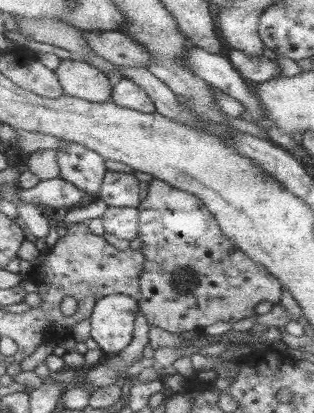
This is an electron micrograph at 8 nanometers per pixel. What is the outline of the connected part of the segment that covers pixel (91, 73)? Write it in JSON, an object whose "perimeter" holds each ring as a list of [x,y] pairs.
{"perimeter":[[[70,57],[62,59],[54,71],[66,95],[90,102],[108,102],[111,97],[107,75],[89,63]]]}

